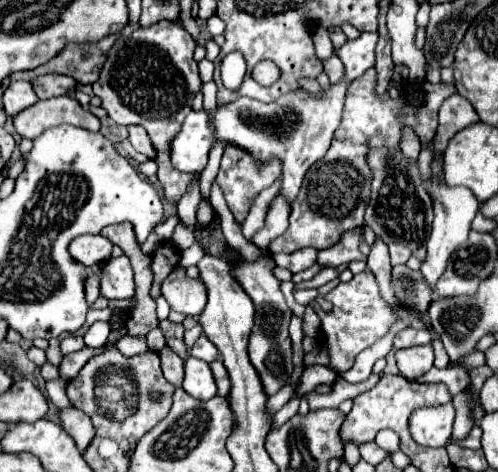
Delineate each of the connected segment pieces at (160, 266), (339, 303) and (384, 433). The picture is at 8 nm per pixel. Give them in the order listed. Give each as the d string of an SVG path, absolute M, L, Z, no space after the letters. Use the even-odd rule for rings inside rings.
M165 244L159 246L159 250L153 256L153 288L151 288L151 296L157 298L161 294L161 282L171 274L171 270L177 266L179 262L179 250L175 250L173 246L167 244L167 252L165 252Z
M369 270L354 275L349 284L339 284L335 294L329 294L327 298L333 302L333 312L323 312L315 300L311 300L309 306L321 320L323 346L329 350L329 368L341 374L353 366L355 356L361 350L373 346L389 332L389 328L397 322L397 316L393 316L391 308L385 304L385 300L381 300L375 276Z
M384 429L378 432L375 443L386 452L393 453L400 450L399 437L390 429Z

